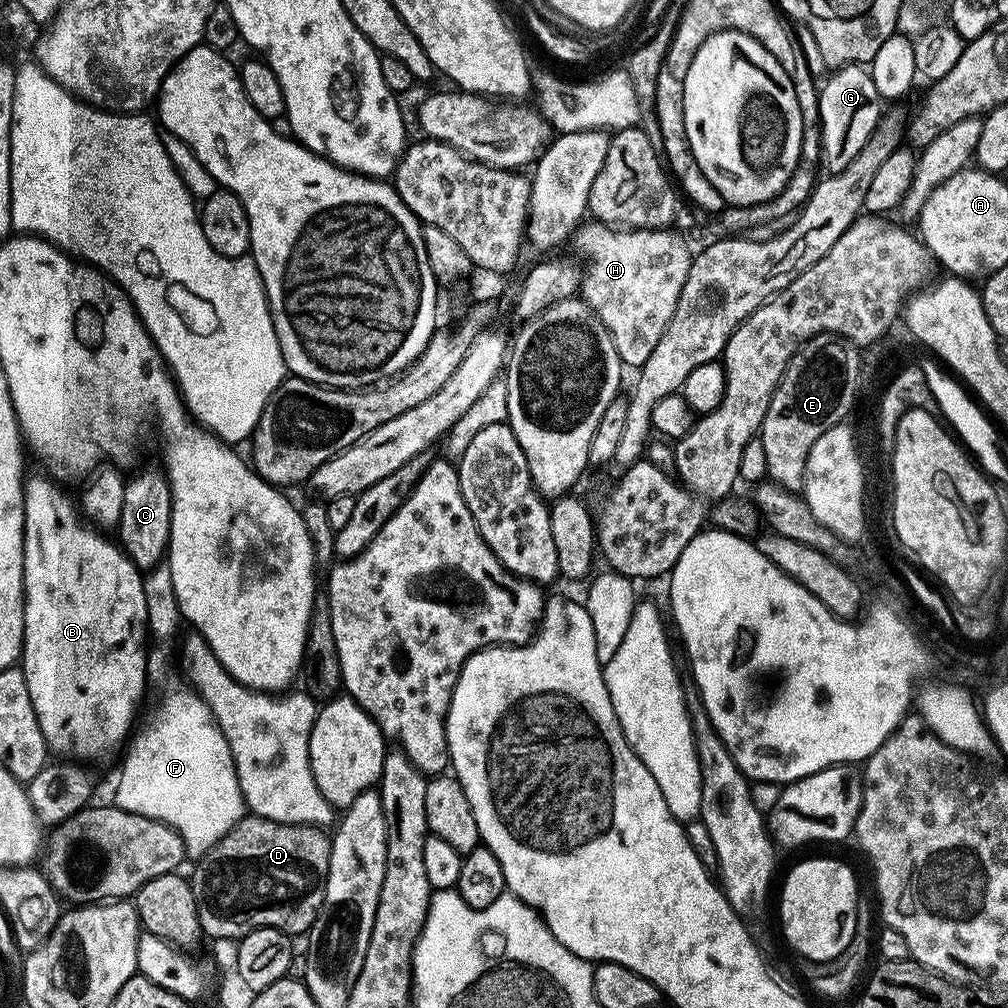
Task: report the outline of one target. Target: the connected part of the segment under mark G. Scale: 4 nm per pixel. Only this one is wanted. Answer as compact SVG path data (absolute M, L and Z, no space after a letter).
M847 64L844 68L837 68L831 73L832 76L825 82L824 88L819 89L818 111L820 113L820 150L822 153L823 167L828 167L829 173L841 172L846 170L846 166L850 166L850 162L854 162L854 158L858 158L858 154L862 150L862 146L866 146L866 142L870 138L870 134L874 134L876 124L882 115L882 99L878 94L877 87L874 86L874 80L867 67L858 64Z

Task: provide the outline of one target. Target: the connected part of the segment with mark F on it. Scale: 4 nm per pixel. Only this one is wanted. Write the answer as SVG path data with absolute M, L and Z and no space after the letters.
M183 687L166 689L148 720L148 728L135 733L136 741L134 736L132 749L124 760L120 781L116 784L114 804L127 812L168 824L182 838L185 853L189 857L199 858L206 855L244 817L246 805L238 782L236 763L222 730L216 725L206 701L191 687Z

